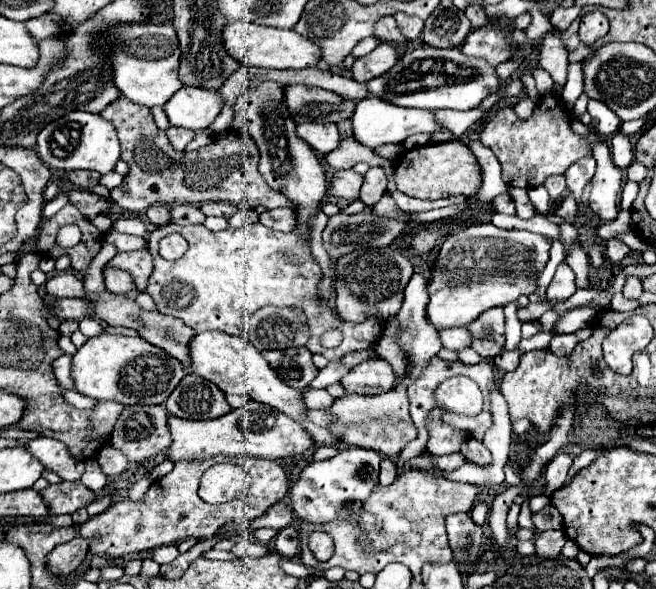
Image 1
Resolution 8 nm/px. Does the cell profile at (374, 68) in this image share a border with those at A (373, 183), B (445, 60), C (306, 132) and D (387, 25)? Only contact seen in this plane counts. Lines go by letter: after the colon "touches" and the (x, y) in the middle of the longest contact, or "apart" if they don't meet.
A: apart
B: touches (385, 71)
C: apart
D: touches (390, 42)

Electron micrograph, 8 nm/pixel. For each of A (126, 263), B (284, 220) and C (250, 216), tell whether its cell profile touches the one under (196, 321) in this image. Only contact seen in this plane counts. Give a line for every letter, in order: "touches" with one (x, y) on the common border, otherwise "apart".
A: touches (152, 267)
B: touches (273, 228)
C: touches (243, 226)

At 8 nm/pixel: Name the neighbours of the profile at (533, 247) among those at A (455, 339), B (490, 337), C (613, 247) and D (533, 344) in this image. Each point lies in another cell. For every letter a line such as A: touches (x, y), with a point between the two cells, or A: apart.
A: touches (452, 327)
B: touches (484, 311)
C: apart
D: apart

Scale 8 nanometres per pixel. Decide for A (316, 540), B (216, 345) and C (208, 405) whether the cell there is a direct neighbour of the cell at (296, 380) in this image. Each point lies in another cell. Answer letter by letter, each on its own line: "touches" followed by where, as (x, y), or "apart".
A: apart
B: touches (277, 375)
C: apart

